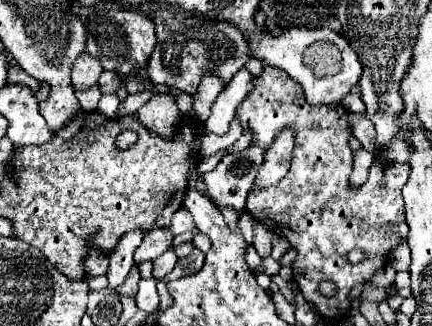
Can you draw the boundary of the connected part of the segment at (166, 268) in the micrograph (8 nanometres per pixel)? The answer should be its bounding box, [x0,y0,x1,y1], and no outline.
[154,250,176,280]

